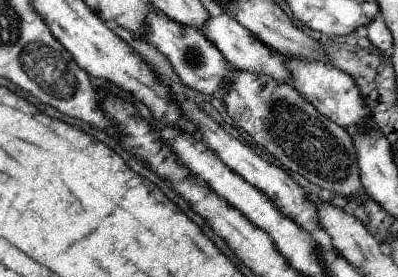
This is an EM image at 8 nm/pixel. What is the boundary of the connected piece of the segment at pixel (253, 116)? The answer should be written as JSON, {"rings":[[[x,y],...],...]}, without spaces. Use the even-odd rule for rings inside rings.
{"rings":[[[233,69],[230,78],[226,80],[226,90],[222,94],[228,116],[236,122],[238,128],[245,130],[256,144],[264,146],[270,154],[274,155],[284,170],[297,172],[321,189],[340,194],[349,200],[356,200],[358,194],[355,192],[362,188],[362,184],[355,149],[351,139],[348,139],[347,130],[319,114],[318,110],[309,104],[290,82],[280,83],[271,77]]]}

